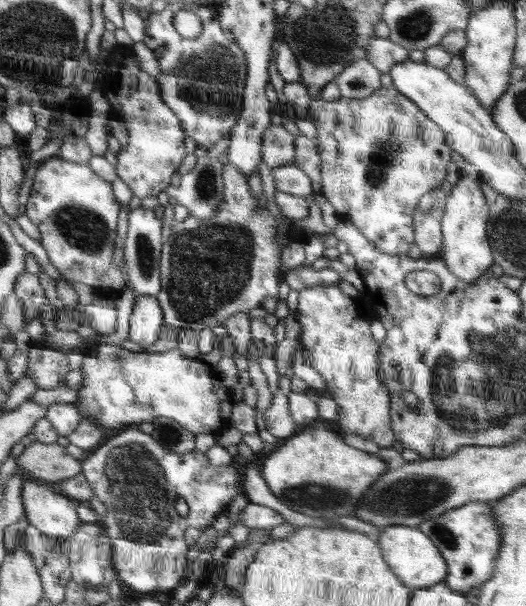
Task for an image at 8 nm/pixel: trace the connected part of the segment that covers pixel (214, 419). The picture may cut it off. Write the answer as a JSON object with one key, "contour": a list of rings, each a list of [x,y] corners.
{"contour":[[[106,343],[103,345],[94,344],[92,347],[86,347],[83,350],[83,361],[82,361],[82,371],[84,379],[82,384],[76,390],[76,402],[72,404],[76,409],[82,413],[84,418],[90,418],[92,421],[95,421],[106,433],[100,439],[98,445],[94,445],[93,449],[98,449],[100,445],[103,445],[107,442],[112,436],[118,435],[125,431],[126,429],[131,429],[138,427],[139,424],[144,422],[152,422],[157,417],[169,417],[171,420],[177,421],[182,427],[185,427],[188,431],[191,431],[193,434],[217,434],[223,428],[229,425],[229,419],[232,413],[233,404],[235,401],[232,399],[230,390],[221,384],[220,378],[215,374],[214,369],[207,363],[201,362],[199,358],[194,359],[190,357],[185,357],[178,351],[177,348],[174,348],[170,351],[159,352],[159,353],[132,353],[126,350],[122,350],[118,344]]]}

